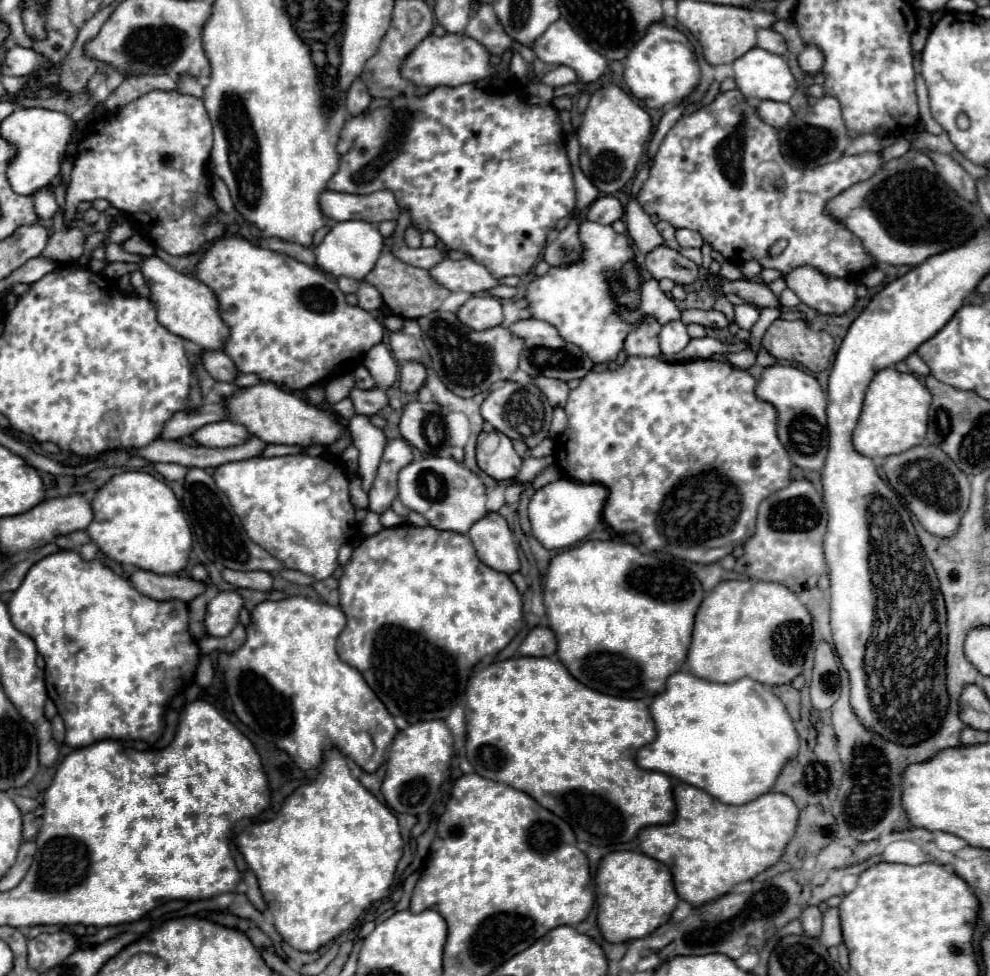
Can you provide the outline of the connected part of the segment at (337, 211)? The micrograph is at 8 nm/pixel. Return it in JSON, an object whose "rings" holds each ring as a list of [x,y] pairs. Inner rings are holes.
{"rings":[[[326,190],[320,196],[320,208],[332,220],[364,220],[370,224],[396,220],[400,214],[398,202],[388,190],[372,192],[370,196]]]}

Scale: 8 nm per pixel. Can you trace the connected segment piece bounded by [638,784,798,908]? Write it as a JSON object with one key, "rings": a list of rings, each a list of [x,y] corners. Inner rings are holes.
{"rings":[[[678,784],[674,788],[674,798],[678,808],[676,820],[672,824],[644,828],[638,834],[638,840],[646,856],[652,856],[654,860],[668,864],[674,876],[678,896],[694,908],[718,900],[720,896],[728,894],[736,884],[748,882],[760,872],[764,872],[766,868],[770,868],[772,864],[776,864],[784,854],[786,844],[792,840],[798,824],[798,808],[794,800],[780,792],[768,792],[744,806],[732,806],[732,804],[722,804],[720,800],[712,798],[708,792],[700,788],[694,788],[690,784]]]}

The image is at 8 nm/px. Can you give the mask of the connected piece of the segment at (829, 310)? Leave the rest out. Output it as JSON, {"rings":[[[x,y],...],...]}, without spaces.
{"rings":[[[796,268],[786,276],[786,284],[796,296],[818,314],[842,316],[856,302],[854,282],[846,278],[826,278],[814,268]]]}

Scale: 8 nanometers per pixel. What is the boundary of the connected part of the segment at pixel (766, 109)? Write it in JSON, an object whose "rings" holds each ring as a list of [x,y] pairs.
{"rings":[[[762,100],[758,106],[758,112],[760,112],[760,118],[766,124],[772,124],[774,128],[784,128],[794,118],[794,110],[790,108],[790,104],[772,102],[772,100]]]}

